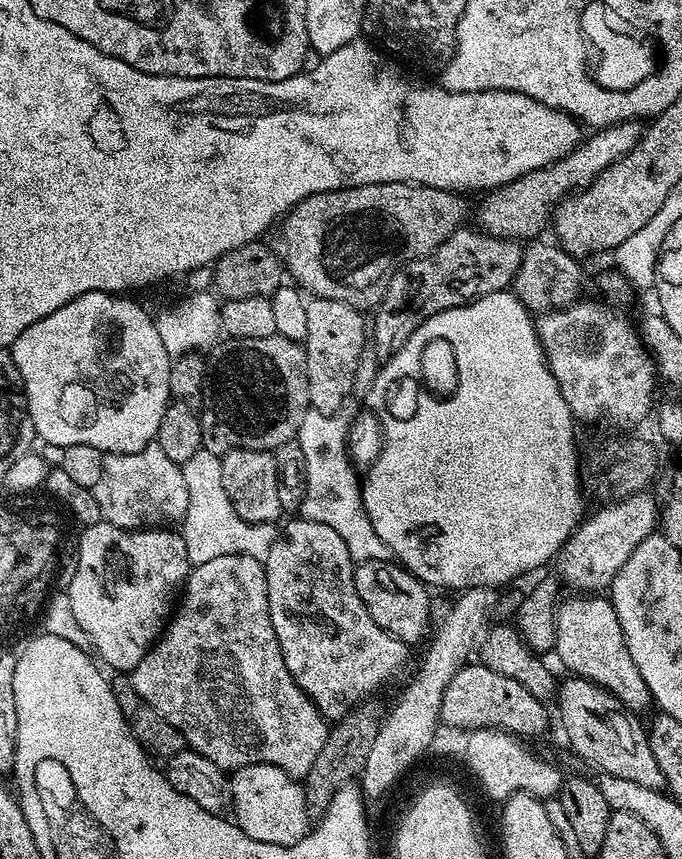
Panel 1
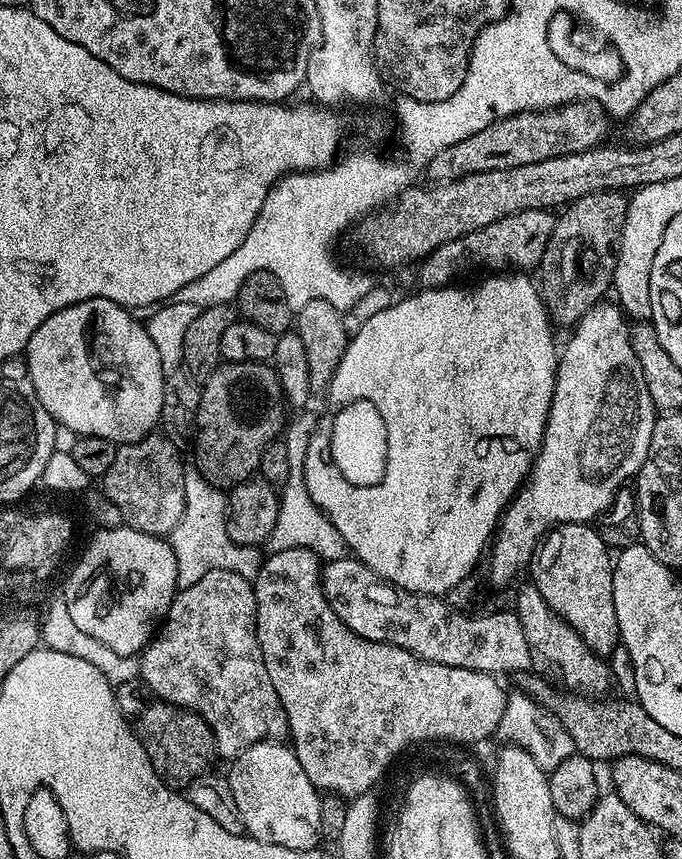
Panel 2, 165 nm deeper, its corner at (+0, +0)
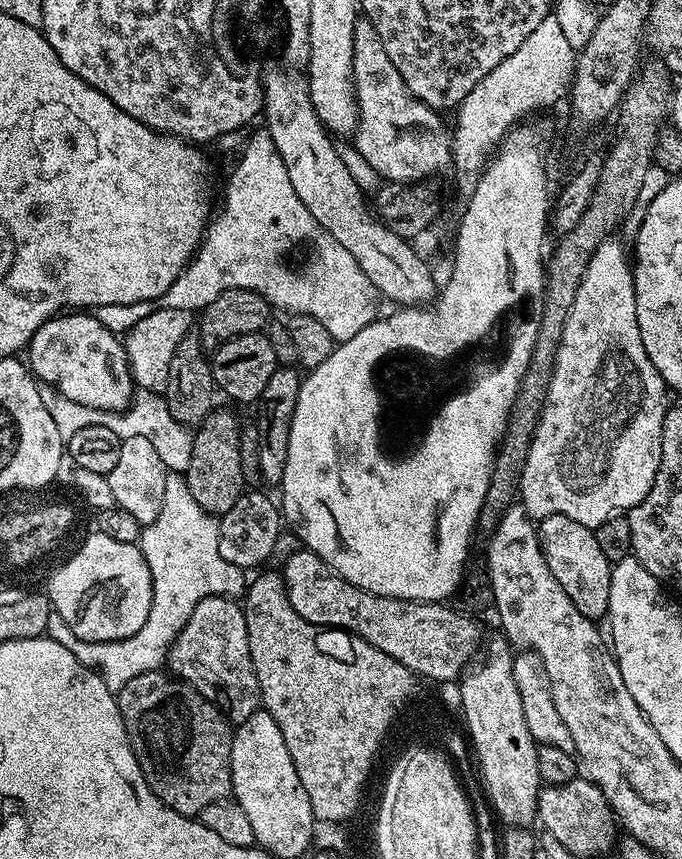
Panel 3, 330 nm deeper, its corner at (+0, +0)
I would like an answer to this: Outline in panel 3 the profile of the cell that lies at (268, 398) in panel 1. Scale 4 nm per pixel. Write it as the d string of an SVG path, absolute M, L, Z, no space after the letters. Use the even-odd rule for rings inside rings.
M209 412L201 424L195 429L193 450L191 451L186 479L190 486L190 494L198 501L198 506L217 518L224 516L234 502L244 495L246 481L242 474L242 454L240 453L240 429L242 420L232 412Z

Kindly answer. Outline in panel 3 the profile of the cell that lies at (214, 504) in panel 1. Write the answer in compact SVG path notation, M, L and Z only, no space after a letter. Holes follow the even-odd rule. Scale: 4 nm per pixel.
M169 471L166 478L166 494L162 498L162 510L154 522L143 525L138 541L140 553L146 558L146 566L152 575L152 605L150 618L138 634L114 642L90 642L78 638L62 618L62 614L52 612L47 635L57 640L82 666L94 670L111 692L120 693L122 686L138 674L155 672L165 667L168 651L172 649L180 631L186 626L194 606L211 596L229 598L243 597L246 591L245 569L234 566L222 558L218 550L220 522L211 516L190 494L187 479L179 472Z

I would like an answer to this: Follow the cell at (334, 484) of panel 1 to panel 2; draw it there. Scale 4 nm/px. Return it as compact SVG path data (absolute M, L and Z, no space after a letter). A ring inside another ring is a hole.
M288 434L283 437L286 454L290 458L290 479L286 482L284 488L279 489L278 522L274 522L274 530L270 530L266 548L268 548L269 553L305 548L316 553L324 562L343 560L346 556L346 545L342 534L338 534L336 527L324 517L324 511L310 498L310 490L306 490L304 463L306 462L306 454L311 441L311 436Z

